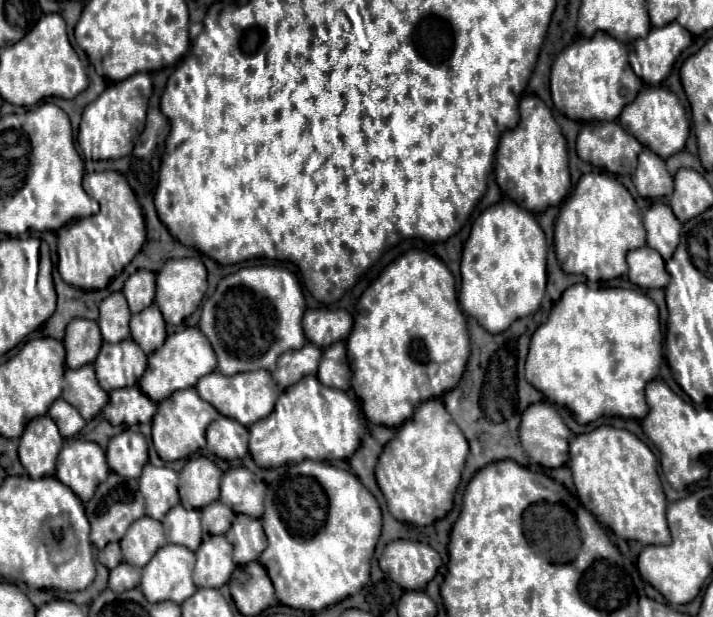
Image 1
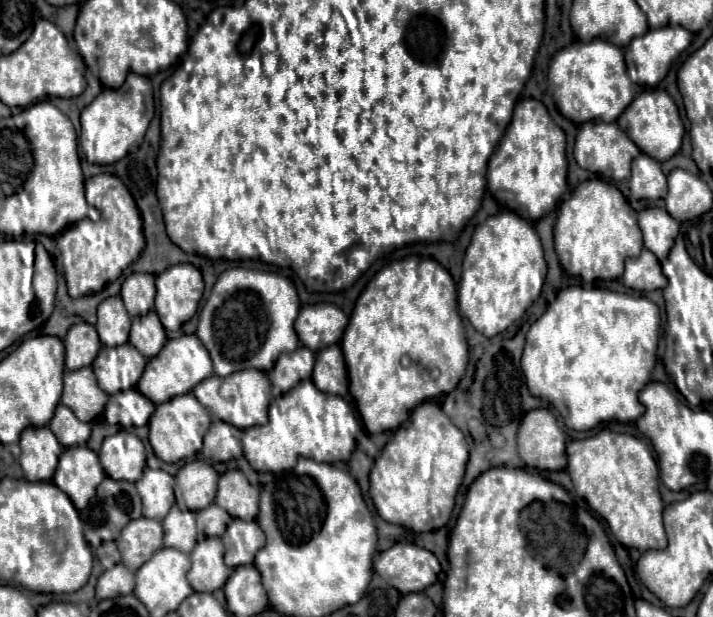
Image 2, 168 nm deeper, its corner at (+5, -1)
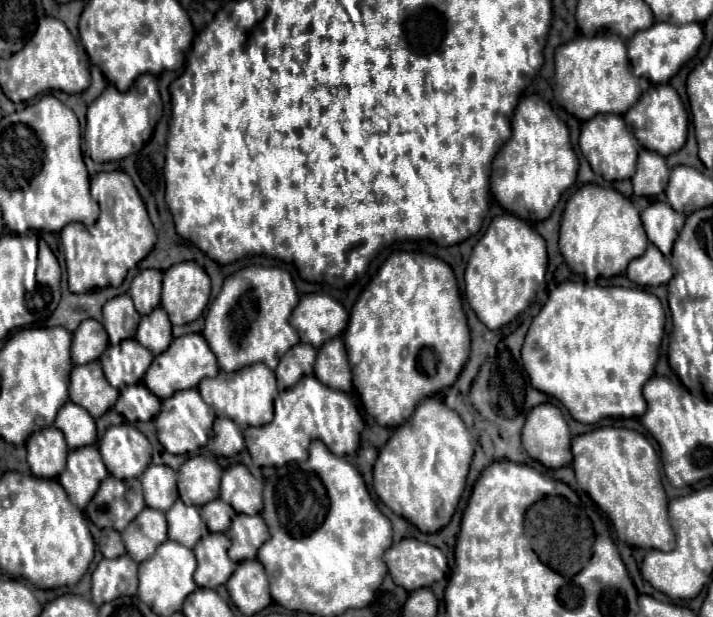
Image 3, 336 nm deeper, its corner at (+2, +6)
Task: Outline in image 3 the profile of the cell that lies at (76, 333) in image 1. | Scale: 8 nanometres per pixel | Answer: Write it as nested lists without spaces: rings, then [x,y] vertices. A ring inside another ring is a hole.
[[[83,320],[79,328],[73,332],[71,358],[73,364],[89,364],[89,360],[97,360],[101,352],[107,348],[107,332],[97,320]]]

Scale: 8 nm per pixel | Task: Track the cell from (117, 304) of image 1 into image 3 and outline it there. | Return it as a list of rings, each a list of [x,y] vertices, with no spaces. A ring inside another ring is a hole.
[[[127,294],[115,296],[105,302],[103,306],[103,326],[109,334],[111,344],[119,344],[121,340],[133,338],[139,324],[139,314],[129,300]]]

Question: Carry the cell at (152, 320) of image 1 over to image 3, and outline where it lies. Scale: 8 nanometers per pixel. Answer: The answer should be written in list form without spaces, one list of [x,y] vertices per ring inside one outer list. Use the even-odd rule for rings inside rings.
[[[157,306],[151,314],[141,316],[139,328],[135,338],[145,344],[145,348],[149,348],[155,356],[165,352],[165,348],[171,344],[173,336],[171,336],[171,322],[167,318],[167,312]]]

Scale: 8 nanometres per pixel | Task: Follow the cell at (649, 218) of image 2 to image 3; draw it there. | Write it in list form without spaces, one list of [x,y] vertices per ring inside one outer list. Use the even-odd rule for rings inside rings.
[[[653,201],[651,206],[641,212],[641,220],[649,242],[655,244],[665,254],[665,258],[669,258],[673,242],[685,224],[685,216],[673,212],[667,202]]]

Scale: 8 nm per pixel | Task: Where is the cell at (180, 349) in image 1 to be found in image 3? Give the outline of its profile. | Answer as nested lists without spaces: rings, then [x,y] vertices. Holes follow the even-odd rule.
[[[183,334],[173,340],[173,344],[161,354],[155,356],[153,364],[149,366],[149,372],[145,372],[143,384],[161,400],[169,398],[173,392],[185,390],[185,388],[195,388],[203,378],[217,376],[219,366],[217,366],[217,356],[209,348],[207,340],[201,334]]]

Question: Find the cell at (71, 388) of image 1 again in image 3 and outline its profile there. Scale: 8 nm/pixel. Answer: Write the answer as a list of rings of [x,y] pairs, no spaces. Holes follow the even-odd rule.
[[[97,360],[83,366],[73,366],[69,398],[75,404],[81,404],[93,418],[103,416],[115,404],[117,396],[119,392],[105,380]]]

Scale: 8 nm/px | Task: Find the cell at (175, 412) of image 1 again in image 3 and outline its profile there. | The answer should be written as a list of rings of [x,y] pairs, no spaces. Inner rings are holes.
[[[197,388],[185,390],[185,392],[175,392],[171,398],[161,402],[161,412],[155,418],[157,426],[157,438],[163,444],[163,448],[171,454],[187,454],[187,452],[197,452],[203,448],[213,432],[213,420],[215,420],[215,410],[201,400],[201,394]]]

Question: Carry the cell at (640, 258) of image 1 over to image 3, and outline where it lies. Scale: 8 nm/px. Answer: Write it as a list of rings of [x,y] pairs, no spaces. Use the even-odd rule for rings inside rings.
[[[649,244],[641,258],[635,258],[626,270],[626,276],[639,286],[661,286],[667,284],[674,276],[673,268],[659,248]]]

